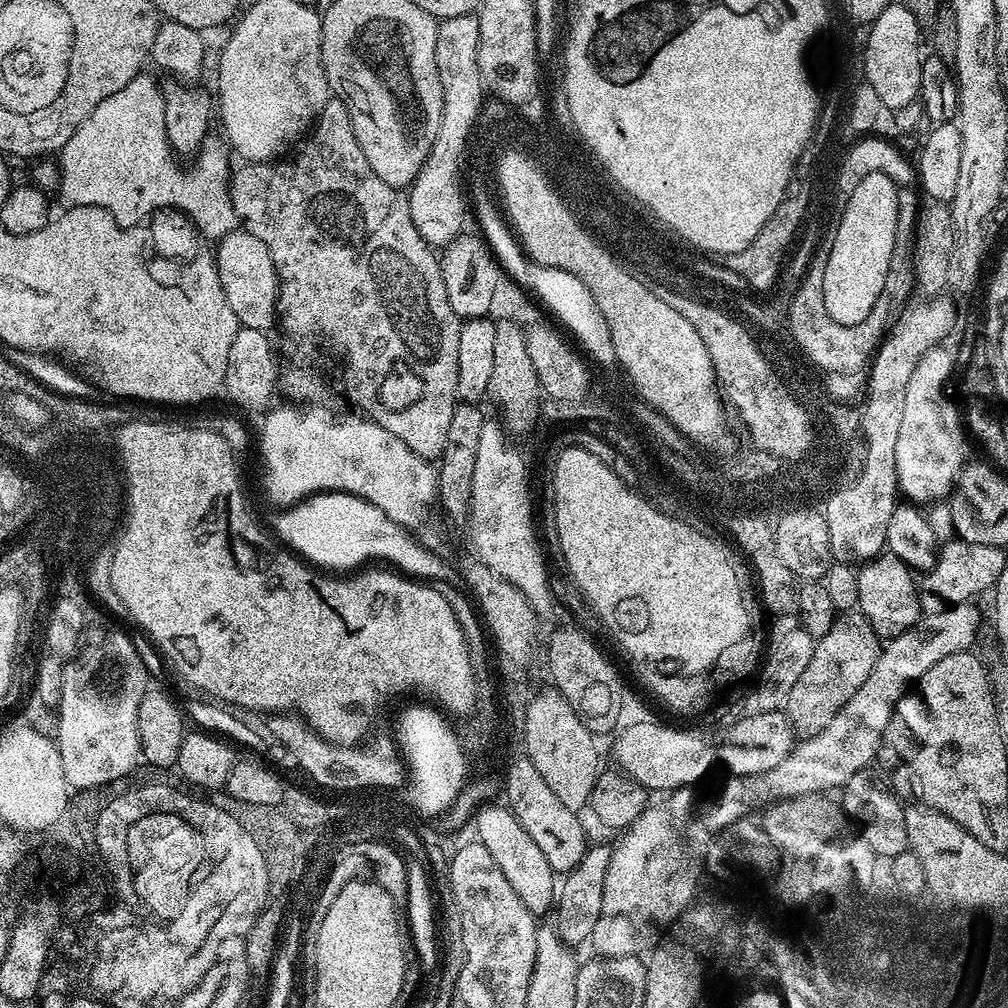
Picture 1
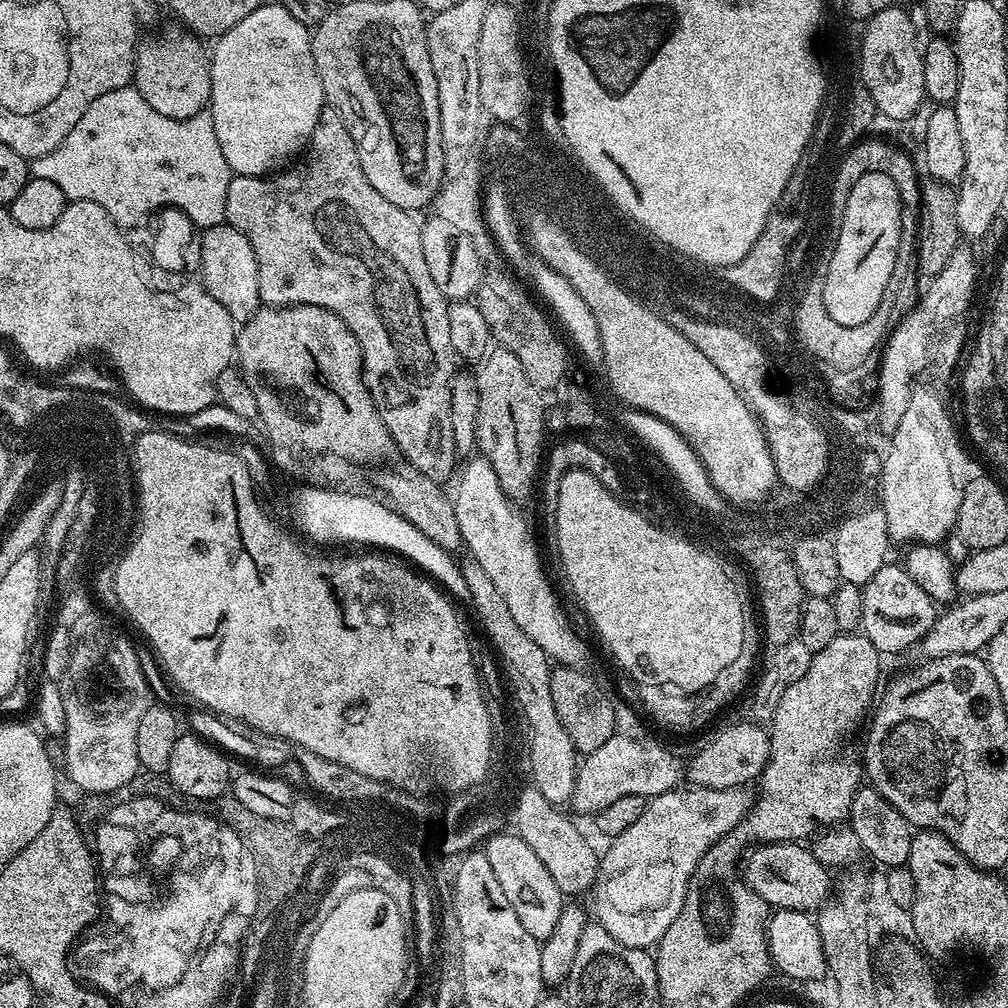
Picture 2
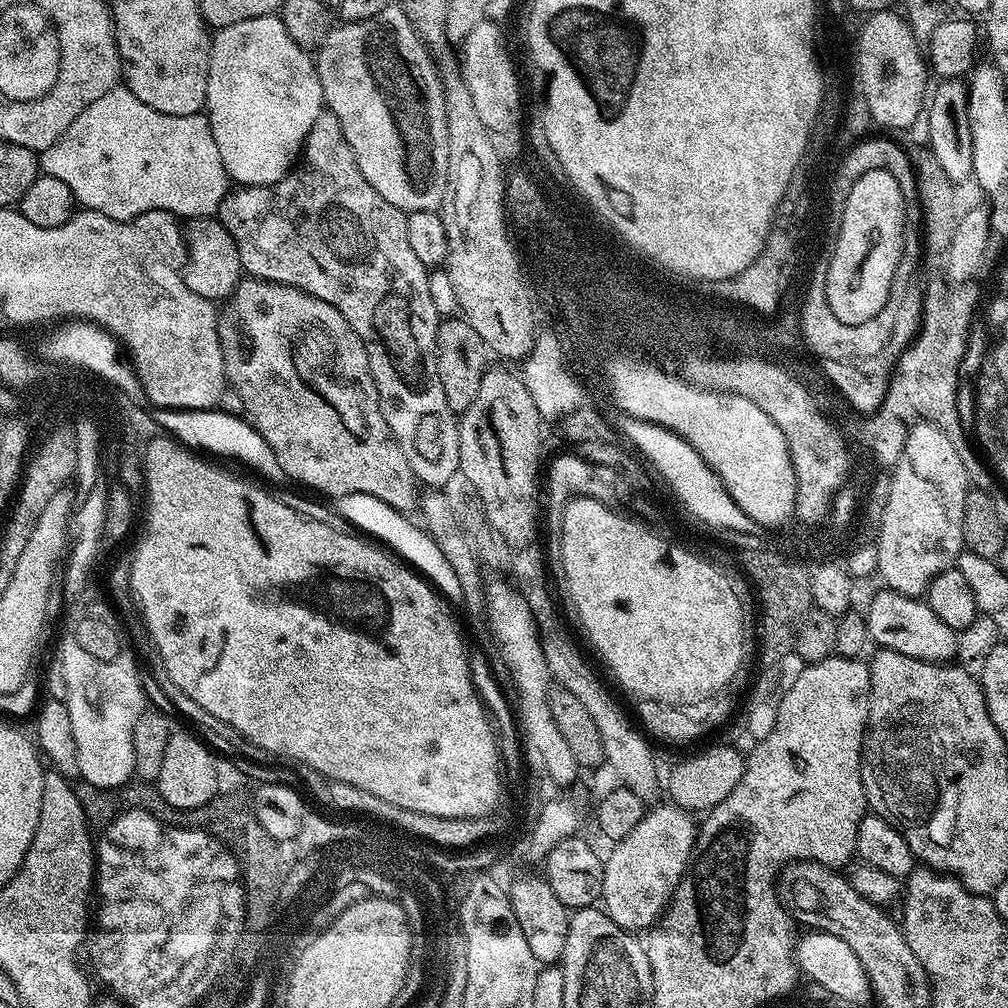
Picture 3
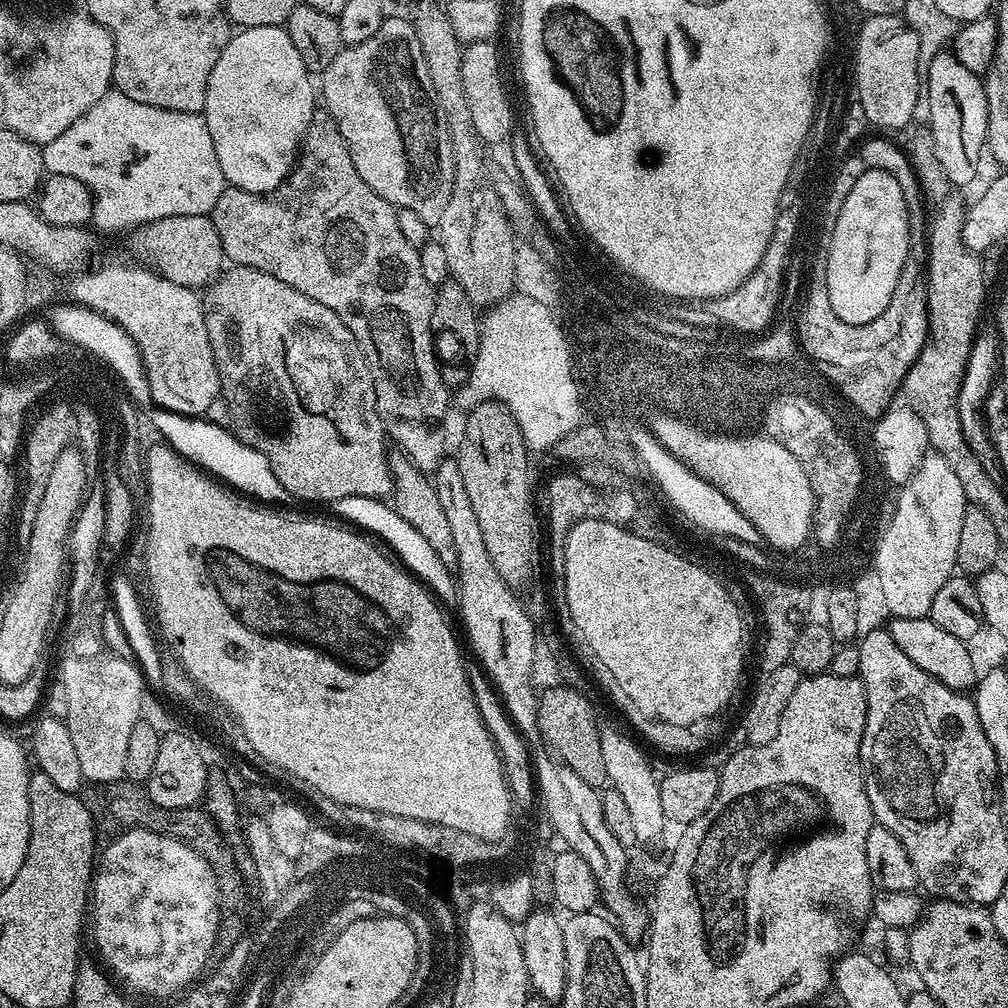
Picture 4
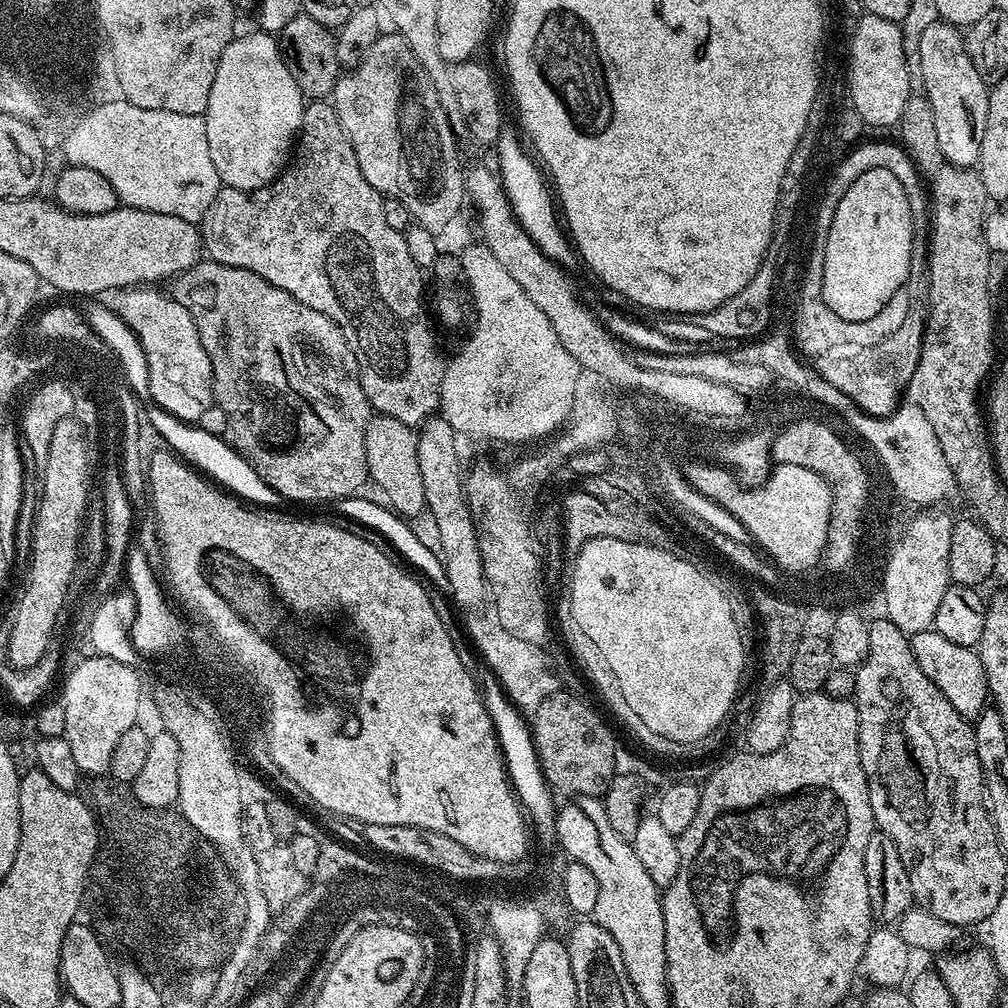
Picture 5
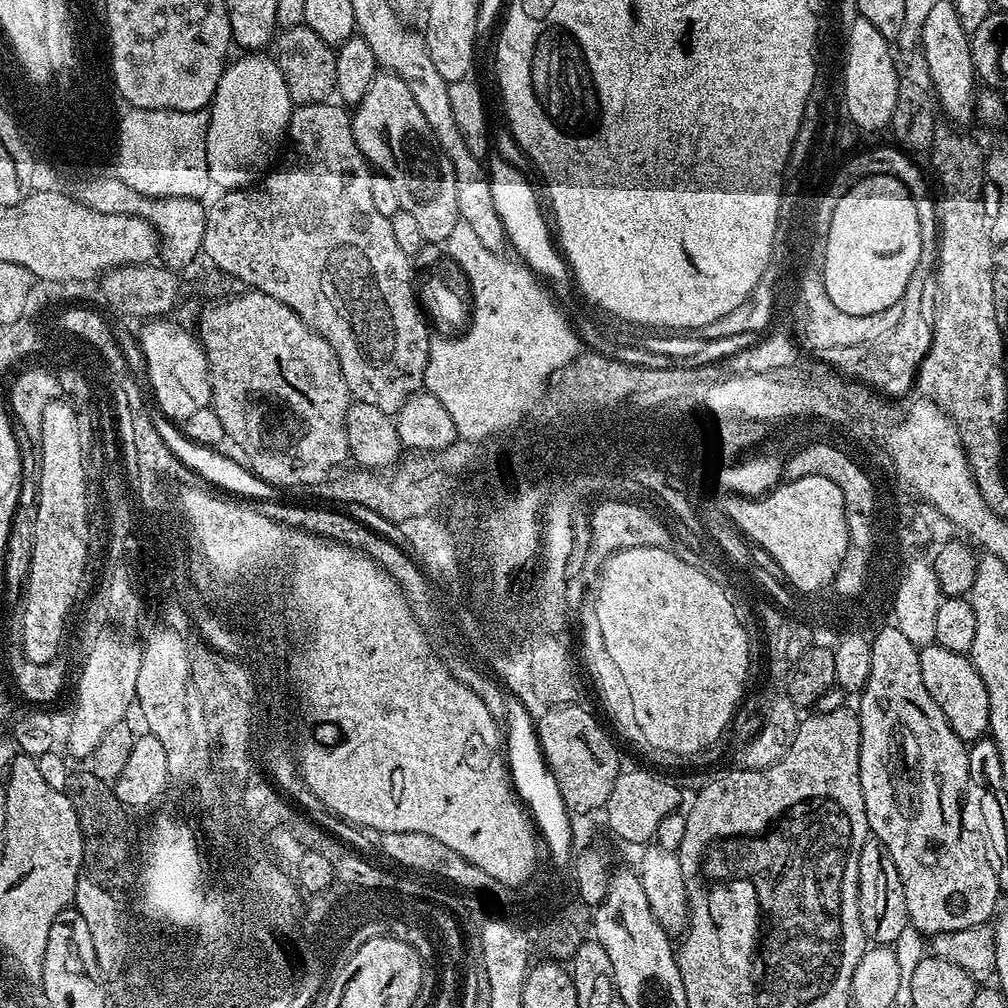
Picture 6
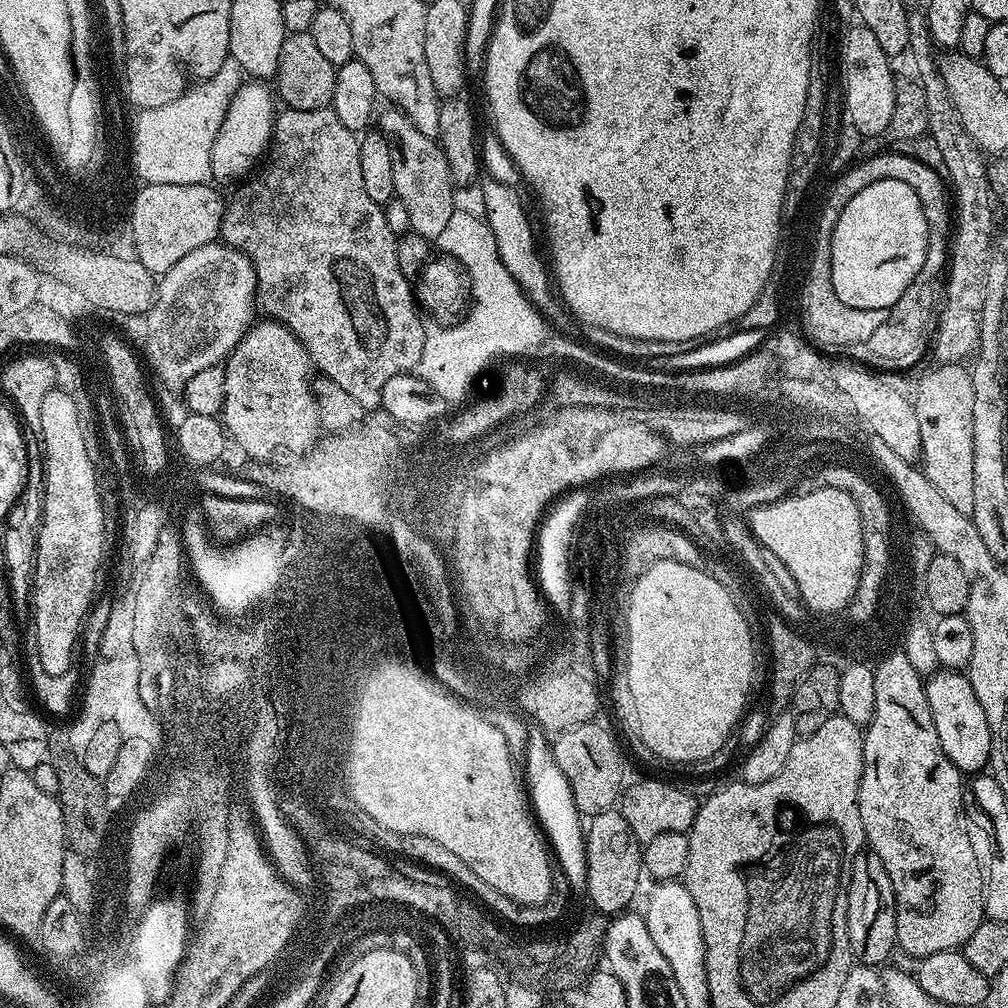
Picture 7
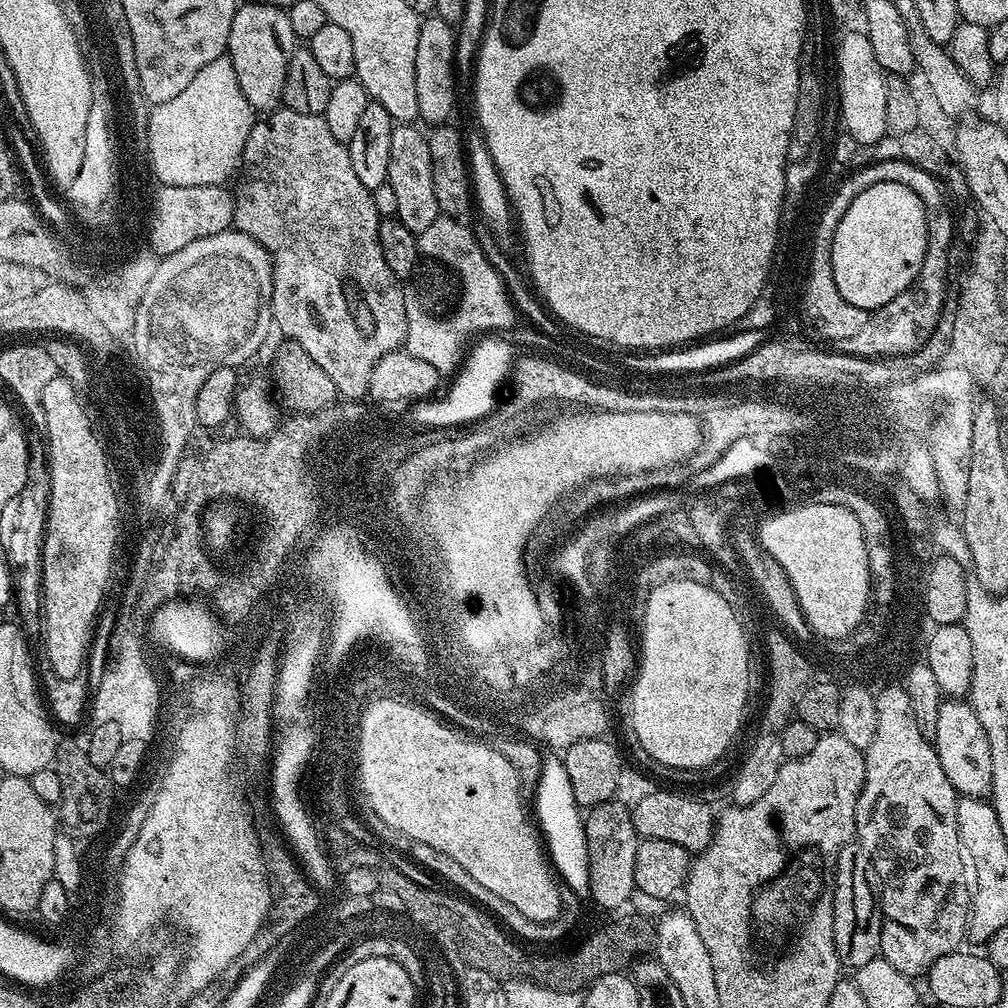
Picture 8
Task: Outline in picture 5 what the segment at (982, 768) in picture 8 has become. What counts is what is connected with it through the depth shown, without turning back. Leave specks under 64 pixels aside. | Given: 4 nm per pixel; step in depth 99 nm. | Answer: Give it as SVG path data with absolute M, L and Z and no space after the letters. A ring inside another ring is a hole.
M934 630L927 632L913 632L910 639L912 641L912 653L926 678L942 690L946 702L962 714L966 721L975 721L976 717L984 713L985 708L989 707L990 697L988 695L988 679L986 670L982 666L982 658L976 648L958 646L958 642L949 642L947 638L942 638Z

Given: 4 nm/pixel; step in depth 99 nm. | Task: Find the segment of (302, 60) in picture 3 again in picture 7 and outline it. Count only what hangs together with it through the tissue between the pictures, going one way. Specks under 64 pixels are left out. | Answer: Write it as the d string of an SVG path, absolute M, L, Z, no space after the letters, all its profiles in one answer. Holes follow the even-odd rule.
M241 83L240 89L236 91L226 110L226 118L222 122L218 134L214 138L214 146L210 150L210 170L213 181L243 181L261 163L272 139L272 121L274 119L272 96L274 100L273 89L267 83Z

